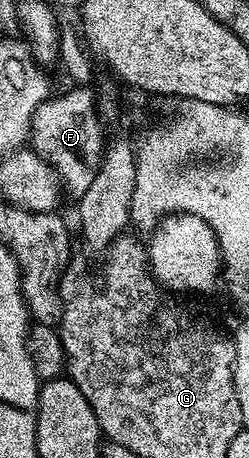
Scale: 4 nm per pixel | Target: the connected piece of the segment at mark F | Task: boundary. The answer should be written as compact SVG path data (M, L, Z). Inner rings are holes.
M73 86L61 95L53 94L38 109L32 118L31 150L47 161L60 177L63 190L80 200L90 189L90 184L100 168L106 146L106 134L100 128L102 116L98 110L98 99L87 86Z

